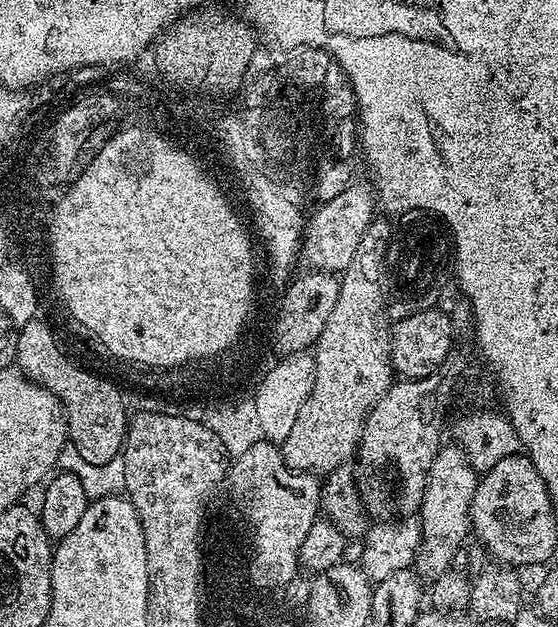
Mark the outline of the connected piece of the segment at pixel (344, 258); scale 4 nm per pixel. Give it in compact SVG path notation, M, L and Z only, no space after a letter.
M351 182L347 188L340 190L336 198L321 201L318 209L309 213L305 221L305 232L301 241L301 259L307 269L316 272L333 272L341 274L352 262L356 254L356 246L360 246L360 238L368 230L368 226L376 219L376 193L369 183Z

